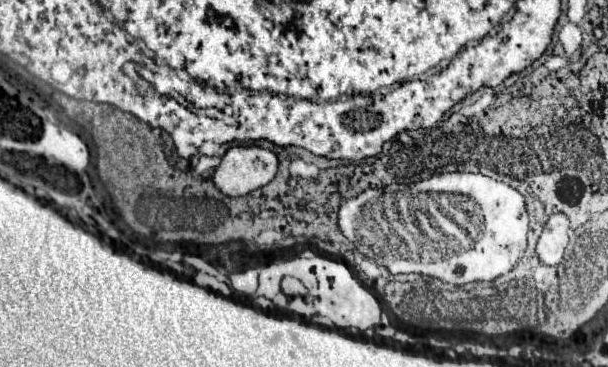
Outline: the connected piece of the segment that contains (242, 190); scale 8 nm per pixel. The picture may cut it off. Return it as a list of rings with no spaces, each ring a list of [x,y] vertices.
[[[234,146],[222,156],[222,164],[214,172],[214,184],[226,196],[246,196],[252,190],[266,186],[278,172],[278,158],[274,152],[258,146]]]

